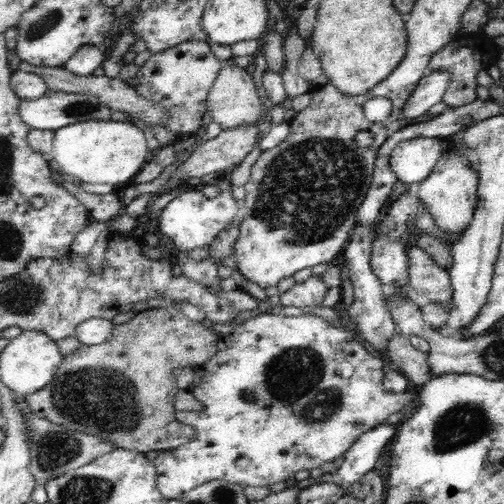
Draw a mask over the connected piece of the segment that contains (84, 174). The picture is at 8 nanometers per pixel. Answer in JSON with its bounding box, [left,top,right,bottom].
[44,119,151,184]

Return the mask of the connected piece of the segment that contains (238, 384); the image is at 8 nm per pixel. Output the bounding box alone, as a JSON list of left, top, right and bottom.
[154,313,416,500]

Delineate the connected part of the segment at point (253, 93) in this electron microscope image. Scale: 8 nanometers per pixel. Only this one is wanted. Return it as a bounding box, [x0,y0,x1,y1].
[207,58,262,131]

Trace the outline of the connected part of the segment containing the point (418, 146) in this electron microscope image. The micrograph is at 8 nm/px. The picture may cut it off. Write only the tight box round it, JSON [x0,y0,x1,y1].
[390,137,443,187]

